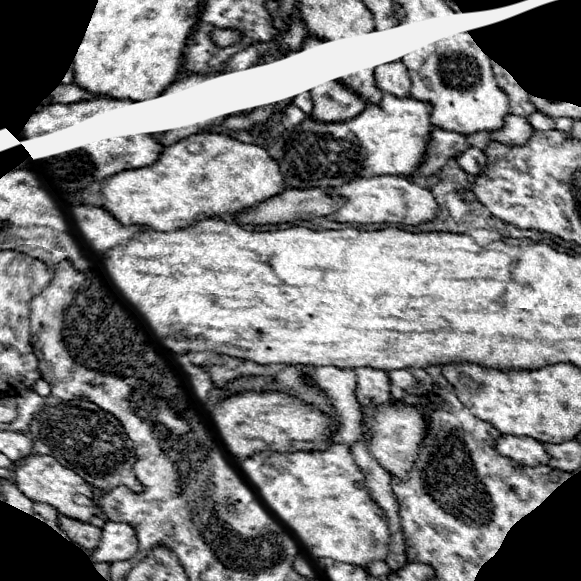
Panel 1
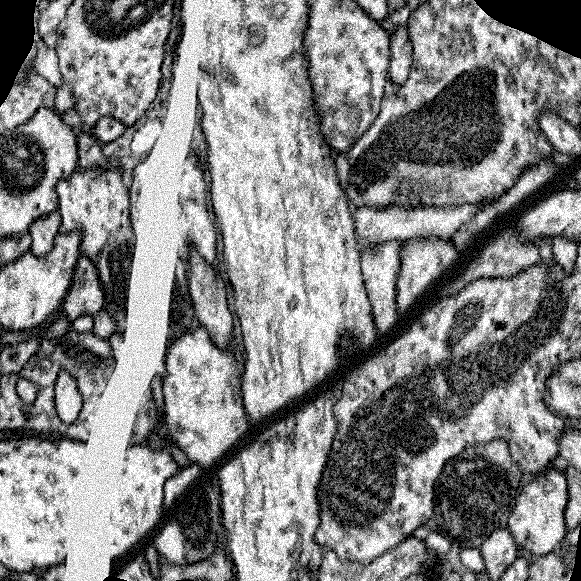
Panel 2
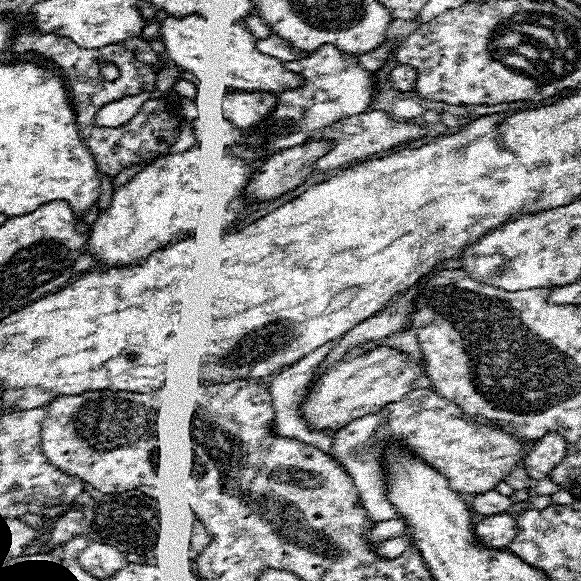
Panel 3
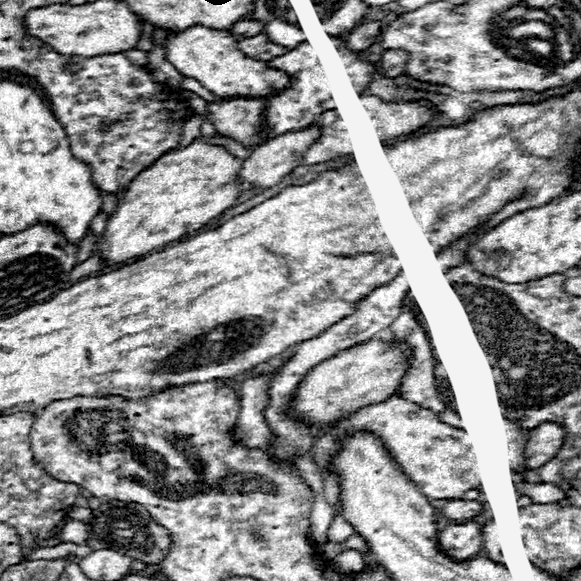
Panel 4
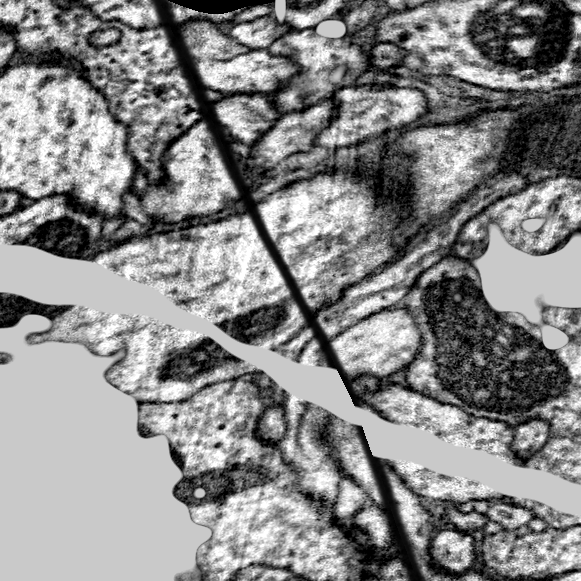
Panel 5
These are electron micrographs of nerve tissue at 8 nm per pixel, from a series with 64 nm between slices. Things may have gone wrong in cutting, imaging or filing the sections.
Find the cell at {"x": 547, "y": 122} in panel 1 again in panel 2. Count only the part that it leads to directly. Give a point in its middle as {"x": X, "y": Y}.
{"x": 46, "y": 63}

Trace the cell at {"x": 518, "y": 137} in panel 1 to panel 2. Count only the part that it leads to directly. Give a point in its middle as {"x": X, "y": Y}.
{"x": 65, "y": 99}

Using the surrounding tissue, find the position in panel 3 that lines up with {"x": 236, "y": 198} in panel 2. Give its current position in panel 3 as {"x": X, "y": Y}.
{"x": 378, "y": 183}

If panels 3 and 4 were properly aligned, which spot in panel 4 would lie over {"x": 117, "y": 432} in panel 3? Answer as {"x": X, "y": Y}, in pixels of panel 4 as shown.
{"x": 111, "y": 437}

